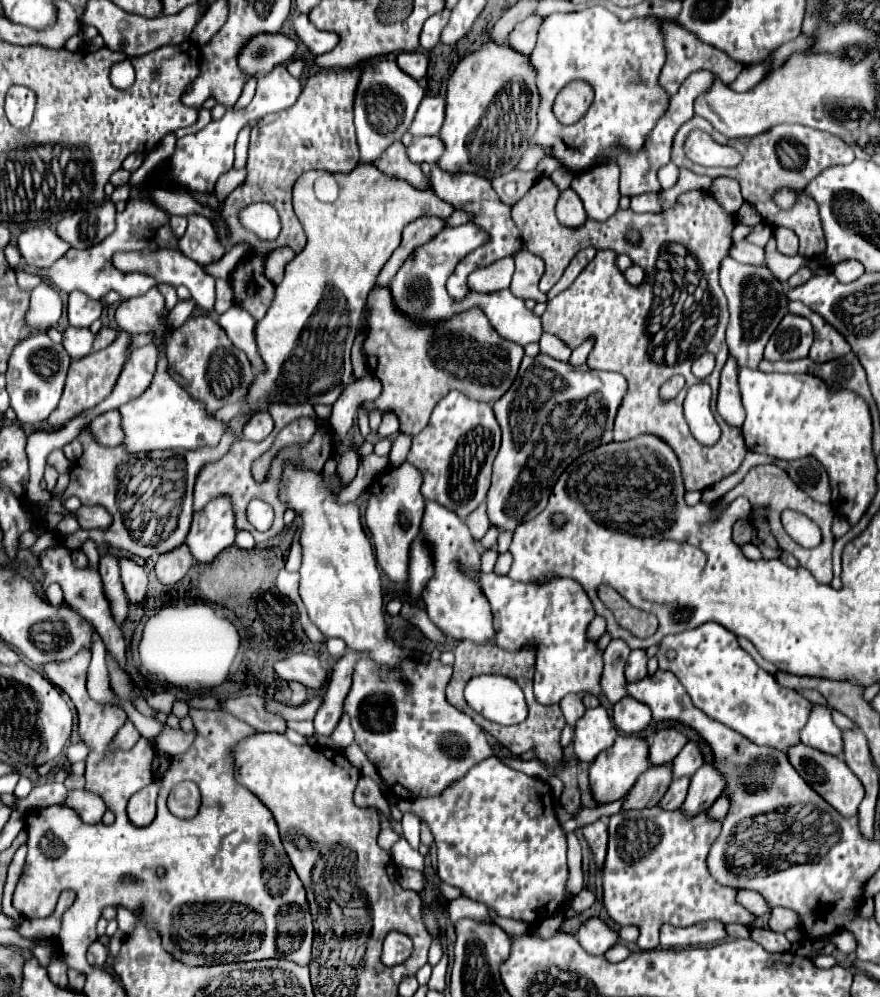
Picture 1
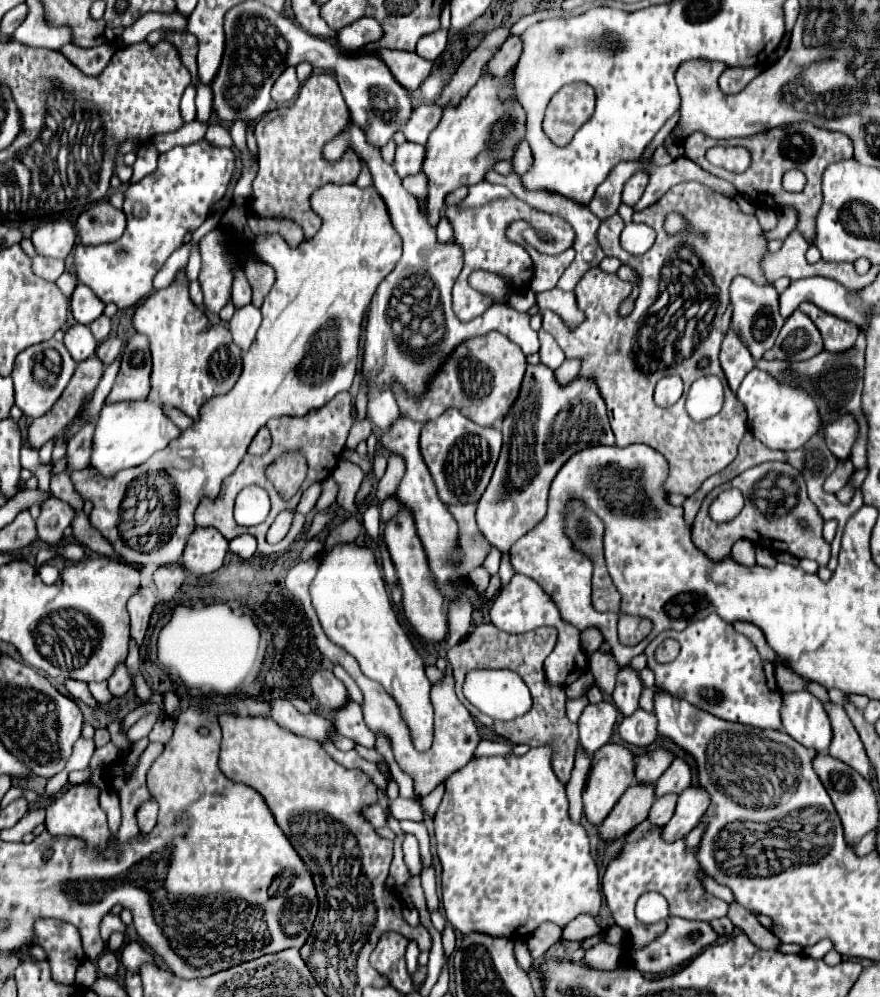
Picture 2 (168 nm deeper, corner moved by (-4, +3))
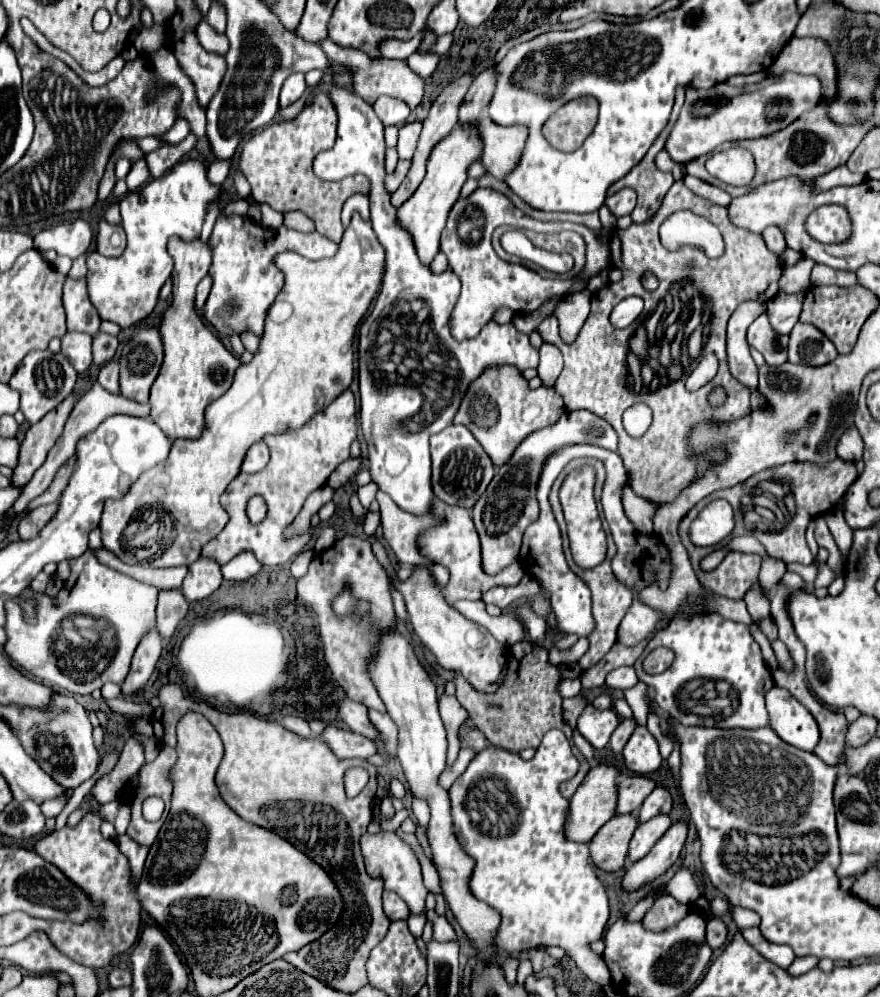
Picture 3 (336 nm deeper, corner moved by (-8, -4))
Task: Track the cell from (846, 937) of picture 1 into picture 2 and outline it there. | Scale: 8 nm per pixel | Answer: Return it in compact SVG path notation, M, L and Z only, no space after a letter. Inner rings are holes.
M823 939L823 941L819 941L817 945L813 945L813 947L807 947L805 949L805 955L809 955L809 957L815 957L815 959L821 959L827 951L831 951L833 949L833 945L831 945L831 941L827 941L827 939Z

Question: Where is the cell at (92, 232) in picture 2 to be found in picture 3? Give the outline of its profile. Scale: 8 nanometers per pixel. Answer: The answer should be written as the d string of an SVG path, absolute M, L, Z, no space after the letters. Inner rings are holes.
M105 220L99 222L99 234L97 234L97 252L115 258L121 256L125 248L125 232L121 226L111 226Z

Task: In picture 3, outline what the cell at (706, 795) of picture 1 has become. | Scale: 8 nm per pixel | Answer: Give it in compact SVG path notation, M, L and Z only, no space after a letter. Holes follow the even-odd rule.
M677 822L673 824L663 838L653 846L653 850L641 858L639 862L631 864L621 880L621 886L625 892L635 892L643 888L645 884L651 884L655 878L665 874L679 858L683 844L687 838L687 824Z

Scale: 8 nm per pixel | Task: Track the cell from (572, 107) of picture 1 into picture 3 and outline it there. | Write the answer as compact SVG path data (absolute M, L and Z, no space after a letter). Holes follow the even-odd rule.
M579 98L563 104L543 126L545 138L561 152L577 150L597 124L597 100Z

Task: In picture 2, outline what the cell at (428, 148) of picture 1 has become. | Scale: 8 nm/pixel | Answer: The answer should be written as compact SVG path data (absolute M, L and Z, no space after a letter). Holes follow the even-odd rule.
M411 141L399 145L397 153L395 153L393 167L395 167L399 177L421 173L421 167L423 167L423 145L415 145Z

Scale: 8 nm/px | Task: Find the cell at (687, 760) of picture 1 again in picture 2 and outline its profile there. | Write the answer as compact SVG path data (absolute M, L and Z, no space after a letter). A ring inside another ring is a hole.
M677 757L669 769L657 779L655 795L661 797L665 793L681 793L691 785L691 767L683 757Z

